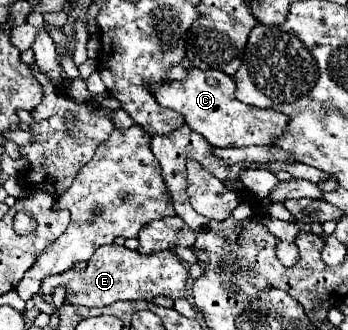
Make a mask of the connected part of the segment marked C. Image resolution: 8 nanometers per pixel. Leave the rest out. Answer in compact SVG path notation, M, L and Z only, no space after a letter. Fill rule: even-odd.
M190 67L188 75L190 77L186 81L168 81L166 85L154 85L152 93L162 107L170 107L170 109L182 113L186 125L192 131L200 133L212 147L250 147L250 145L268 145L270 147L270 145L274 145L274 141L278 141L278 137L282 137L286 133L286 125L290 123L288 117L274 109L262 109L262 107L254 107L254 105L246 105L246 103L238 101L236 83L226 73L216 71L216 69L202 71L202 69Z

